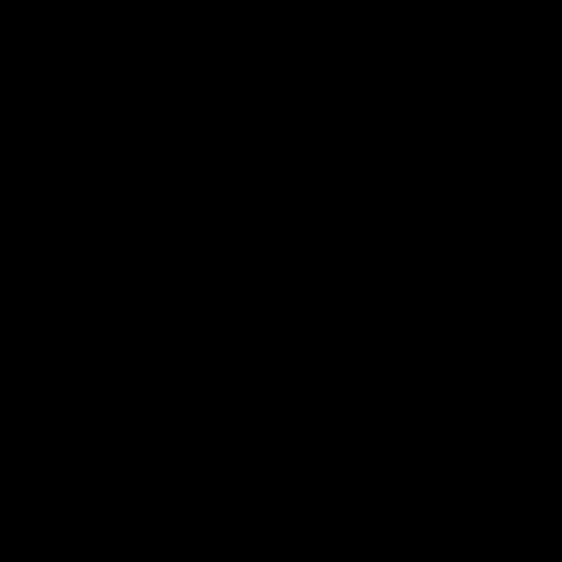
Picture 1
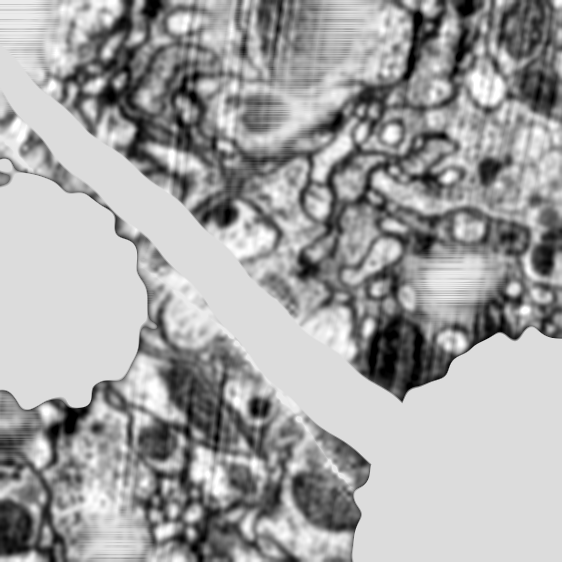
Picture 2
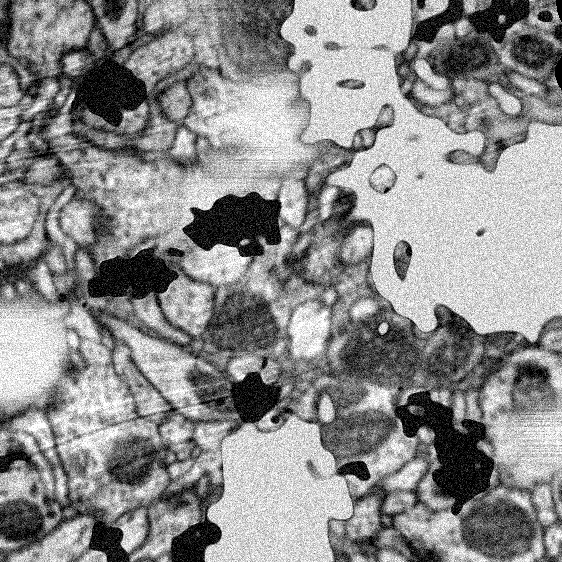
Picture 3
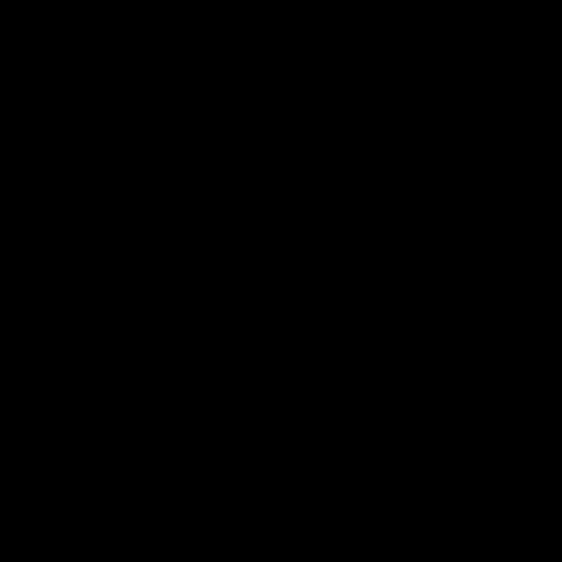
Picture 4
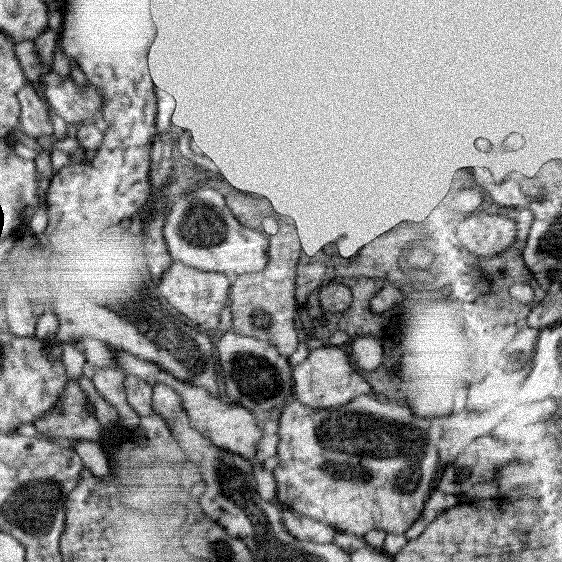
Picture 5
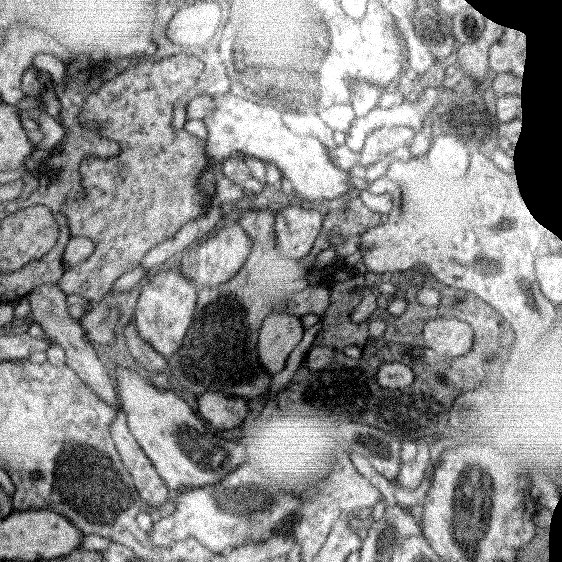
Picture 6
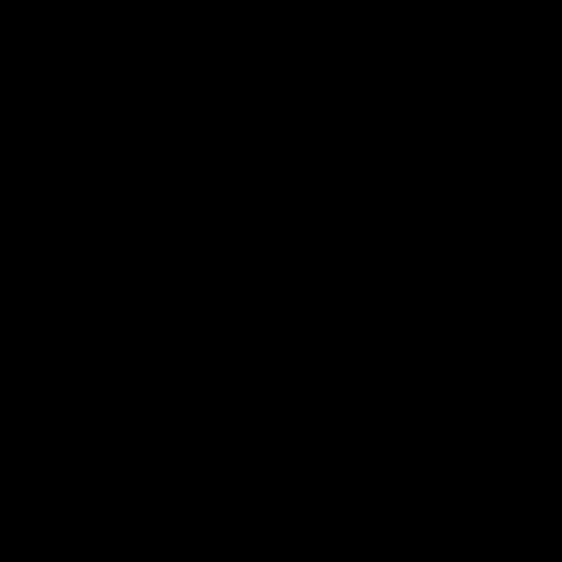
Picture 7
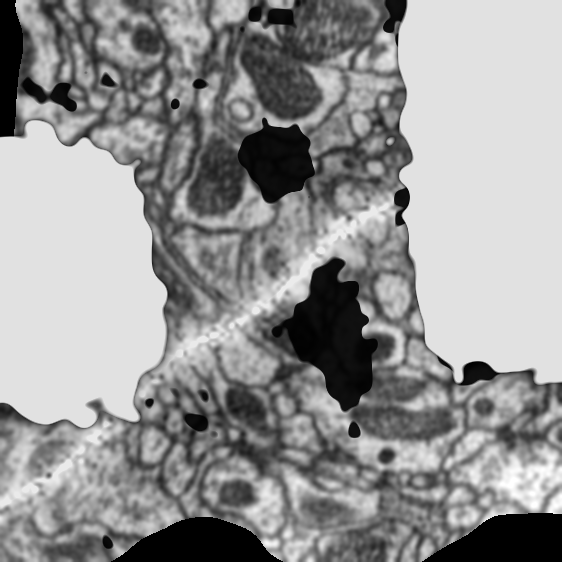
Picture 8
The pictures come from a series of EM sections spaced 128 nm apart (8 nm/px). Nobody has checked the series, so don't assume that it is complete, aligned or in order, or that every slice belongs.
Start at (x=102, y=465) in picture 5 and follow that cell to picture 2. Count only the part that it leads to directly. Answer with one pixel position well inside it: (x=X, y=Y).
(x=35, y=446)

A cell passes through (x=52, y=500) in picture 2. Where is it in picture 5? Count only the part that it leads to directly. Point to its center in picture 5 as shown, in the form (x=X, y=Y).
(x=103, y=541)

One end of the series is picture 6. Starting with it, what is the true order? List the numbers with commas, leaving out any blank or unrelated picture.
6, 3, 2, 5, 8

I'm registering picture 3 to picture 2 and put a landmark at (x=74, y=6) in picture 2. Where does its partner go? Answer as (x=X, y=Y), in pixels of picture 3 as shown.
(x=49, y=36)

